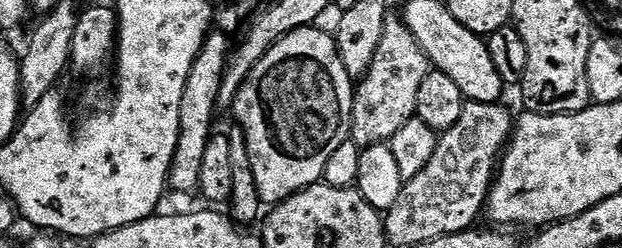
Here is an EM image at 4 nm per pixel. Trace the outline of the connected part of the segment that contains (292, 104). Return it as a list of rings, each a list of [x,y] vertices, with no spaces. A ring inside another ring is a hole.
[[[313,26],[298,28],[282,40],[277,40],[268,50],[268,54],[264,54],[264,58],[260,58],[258,65],[246,75],[246,81],[240,86],[238,96],[232,105],[232,111],[234,111],[235,118],[238,119],[237,127],[246,139],[248,158],[252,162],[252,174],[256,178],[256,190],[260,194],[263,205],[273,206],[279,204],[282,200],[287,200],[292,194],[296,194],[308,186],[319,183],[325,177],[328,158],[332,158],[332,154],[336,154],[336,150],[340,150],[343,142],[351,139],[350,119],[352,118],[355,87],[355,81],[351,79],[348,70],[345,69],[344,62],[341,61],[338,47],[335,44],[335,37],[328,33],[321,33],[320,30]]]

